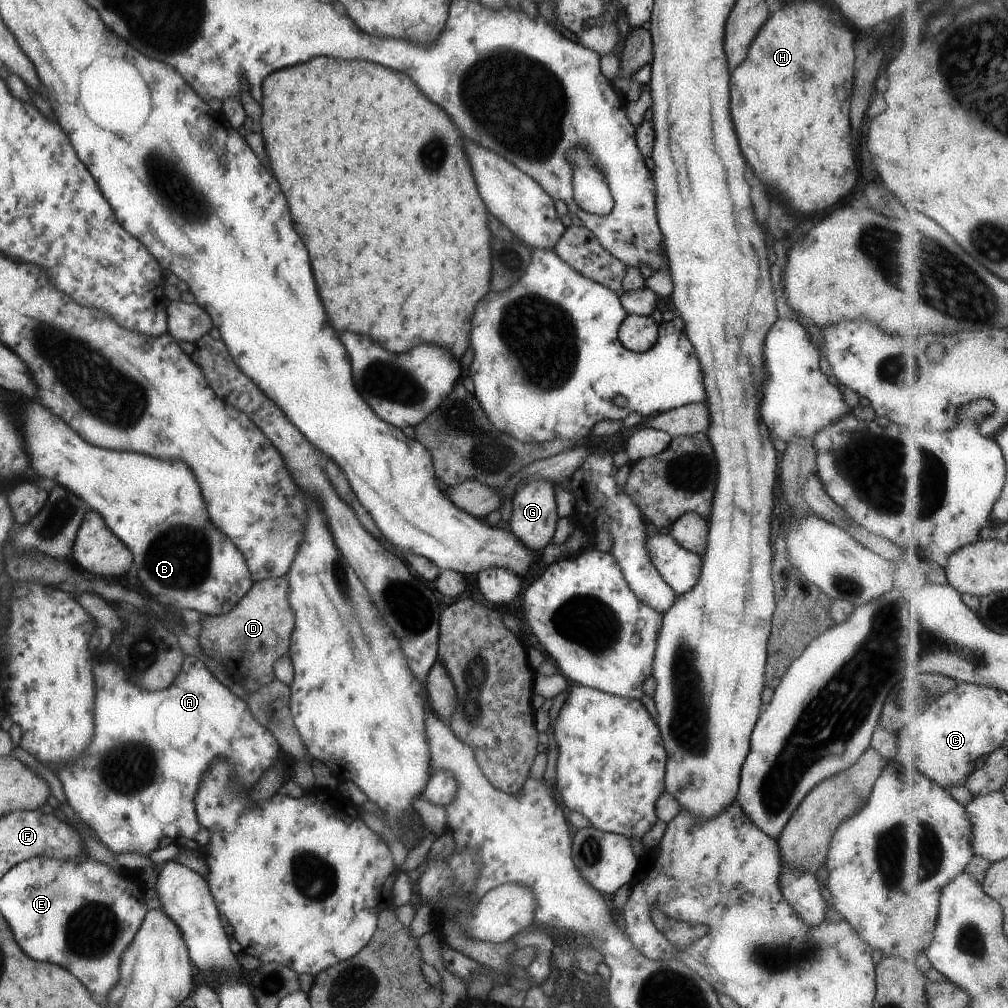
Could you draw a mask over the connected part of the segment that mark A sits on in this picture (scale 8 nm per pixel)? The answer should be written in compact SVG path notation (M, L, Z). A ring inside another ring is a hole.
M184 655L180 665L181 668L177 672L174 682L167 688L157 690L141 688L139 685L128 681L128 676L125 676L125 672L121 670L121 665L117 664L117 662L107 662L107 660L103 664L93 662L93 686L95 686L95 704L92 716L93 734L90 736L85 748L82 748L82 751L74 759L71 759L68 763L59 765L53 772L62 784L66 803L71 807L71 810L77 814L77 818L81 820L81 823L92 830L93 836L95 836L94 839L103 842L115 855L135 852L135 854L140 854L143 861L146 861L147 854L151 850L157 849L156 846L162 838L170 838L178 848L182 850L189 849L195 853L197 853L198 848L205 846L208 841L207 836L209 836L209 832L205 830L205 827L199 826L191 802L194 799L201 773L208 767L209 760L213 760L215 756L225 756L225 759L231 759L234 762L234 777L238 785L242 788L242 791L245 791L245 788L249 788L259 778L259 774L267 768L272 768L275 763L281 763L284 768L286 763L291 764L290 759L279 746L277 739L251 716L245 702L238 696L236 697L219 680L215 680L211 676L211 672L203 666L201 660L191 655Z

